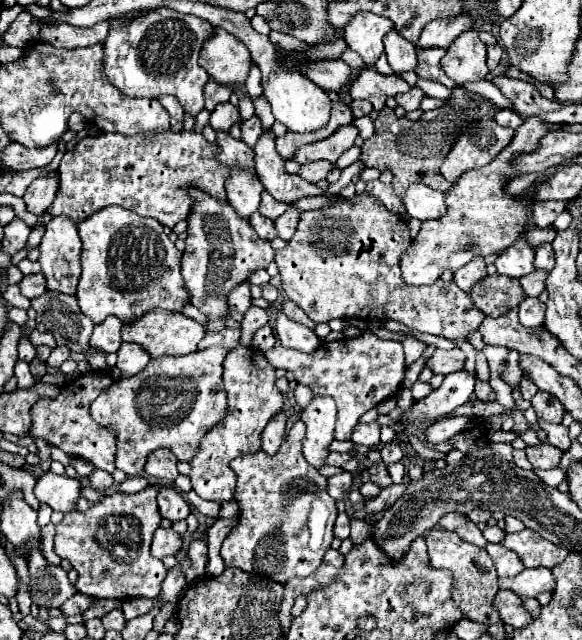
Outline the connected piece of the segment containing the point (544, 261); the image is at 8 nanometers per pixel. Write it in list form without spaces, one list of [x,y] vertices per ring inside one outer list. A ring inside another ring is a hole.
[[[544,243],[544,245],[536,247],[534,267],[536,269],[546,269],[546,271],[550,271],[554,267],[554,253],[552,253],[552,245],[550,243]]]

